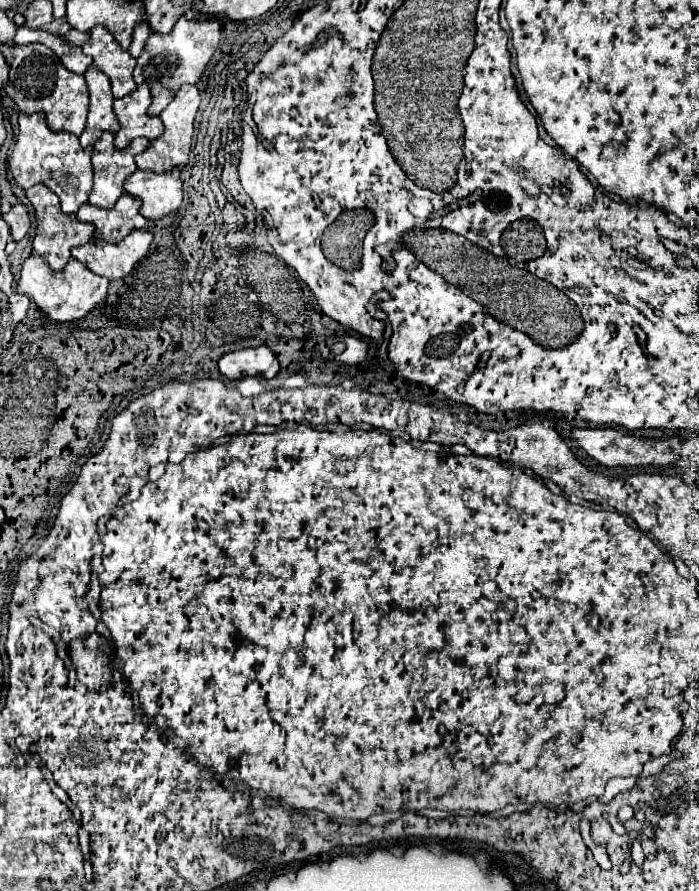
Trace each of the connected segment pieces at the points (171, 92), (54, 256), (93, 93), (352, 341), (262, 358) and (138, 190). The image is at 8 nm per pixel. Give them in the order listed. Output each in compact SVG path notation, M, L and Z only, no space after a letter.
M182 16L170 34L150 34L142 54L138 56L138 64L134 68L134 82L148 84L152 92L152 104L148 108L150 116L158 116L176 96L182 84L196 84L214 56L220 42L220 20L204 18L204 20L188 20Z
M36 184L34 188L28 188L26 196L28 196L28 200L30 200L30 204L36 212L36 224L38 224L36 226L36 236L34 236L34 242L32 242L34 254L42 256L50 264L52 270L62 270L66 266L66 262L70 260L70 250L74 246L86 244L94 236L94 226L92 224L82 224L74 216L62 214L60 204L58 204L58 196L42 184Z
M90 66L84 74L88 90L90 90L90 112L88 112L88 122L86 128L80 136L80 144L92 146L96 144L98 136L102 136L102 132L112 132L116 134L120 128L120 122L116 118L116 114L112 112L112 90L110 90L110 80L104 72L100 72L96 66Z
M344 336L344 342L346 342L346 350L336 356L342 364L348 364L348 366L358 366L366 360L368 356L368 344L362 340L362 338L356 338L356 336Z
M266 346L224 354L218 366L220 366L220 372L230 380L238 380L246 376L260 376L270 380L280 372L276 354Z
M178 168L166 174L136 170L126 178L124 190L142 202L140 214L146 220L160 220L176 212L182 204L182 180Z

